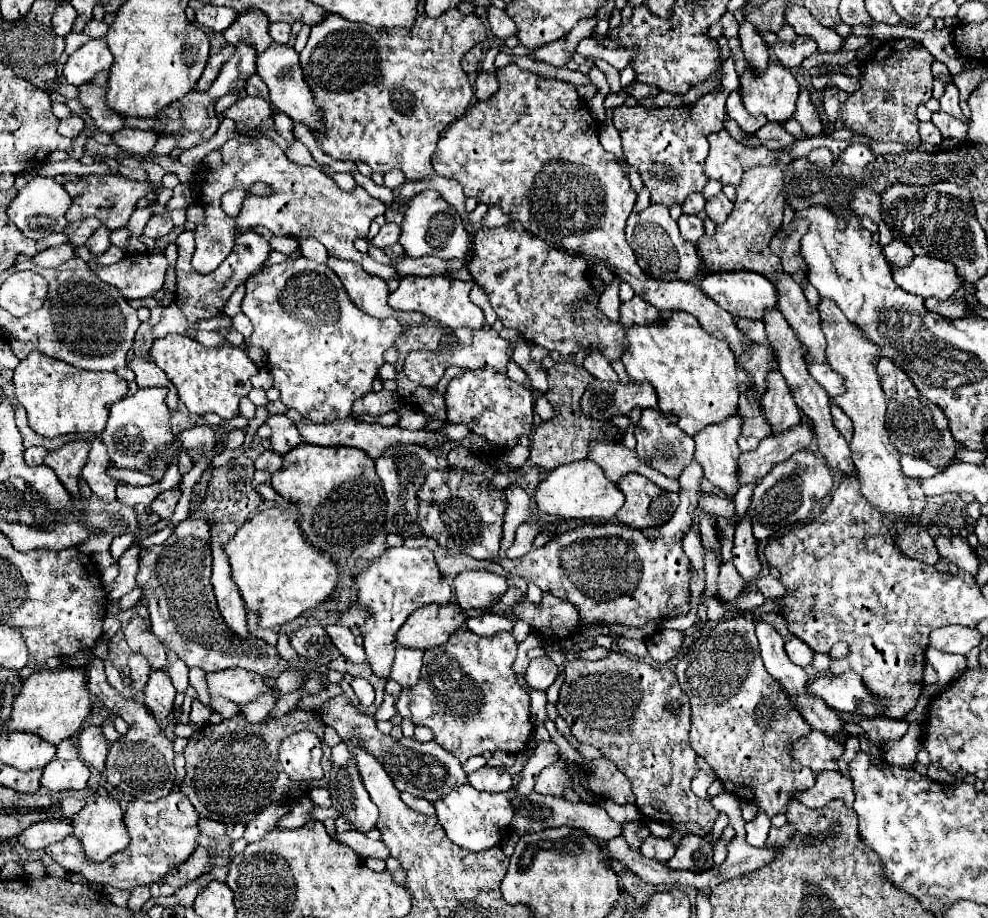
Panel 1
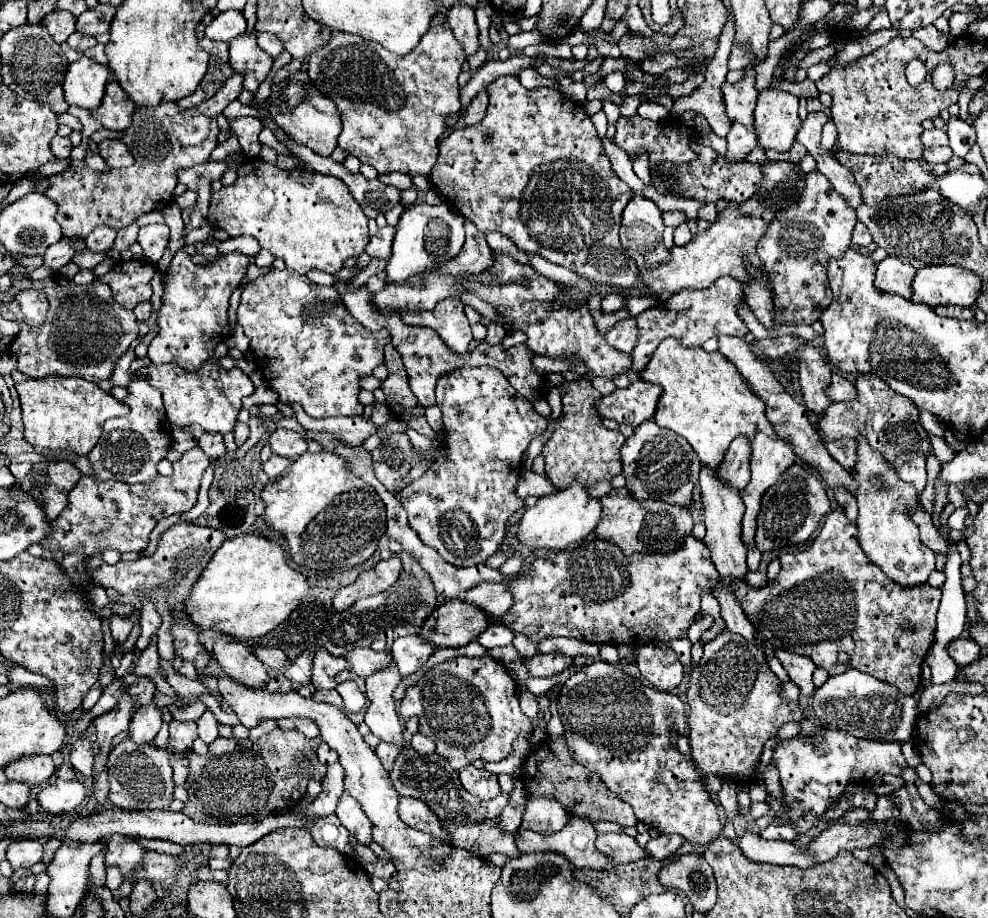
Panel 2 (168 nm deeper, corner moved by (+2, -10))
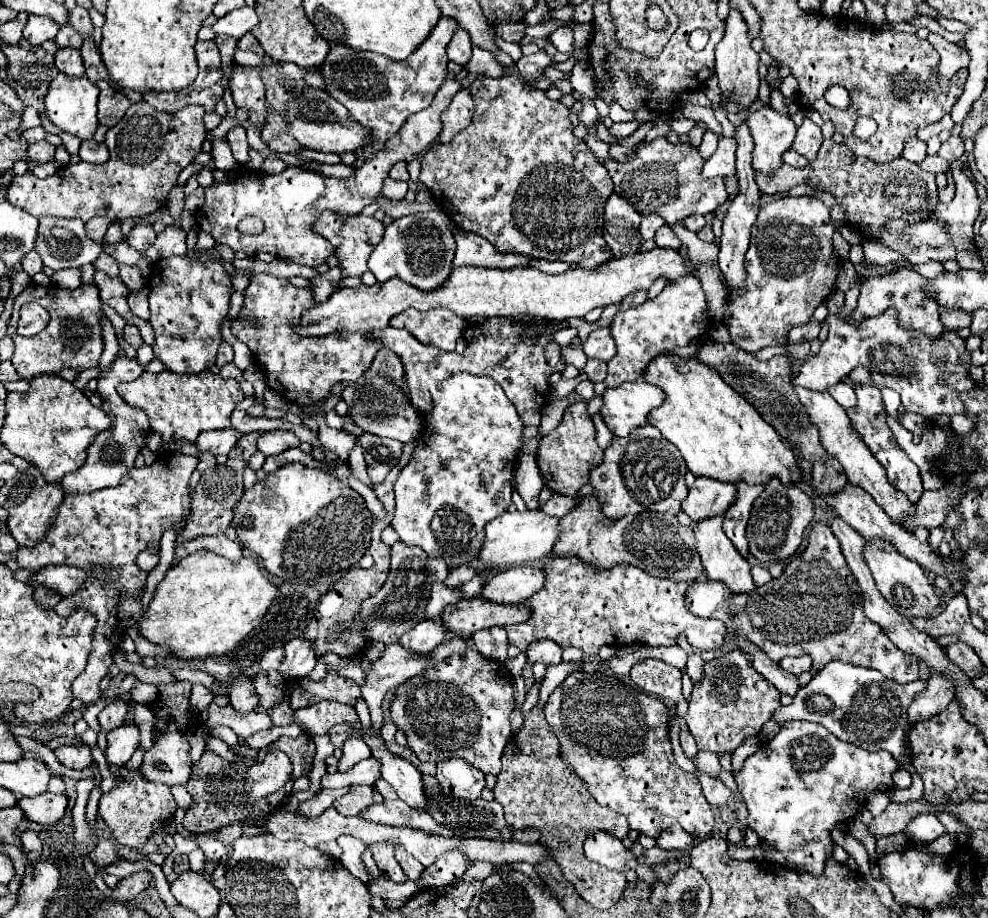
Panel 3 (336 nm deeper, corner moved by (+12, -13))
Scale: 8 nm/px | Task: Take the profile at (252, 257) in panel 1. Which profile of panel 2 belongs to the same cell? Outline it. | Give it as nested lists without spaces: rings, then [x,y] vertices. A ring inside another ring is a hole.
[[[179,249],[169,265],[165,277],[163,307],[159,313],[159,335],[149,345],[149,359],[153,363],[175,361],[187,371],[195,371],[209,359],[219,341],[227,335],[227,309],[231,293],[241,285],[247,267],[255,259],[243,253],[225,253],[209,267],[195,265],[185,249]]]

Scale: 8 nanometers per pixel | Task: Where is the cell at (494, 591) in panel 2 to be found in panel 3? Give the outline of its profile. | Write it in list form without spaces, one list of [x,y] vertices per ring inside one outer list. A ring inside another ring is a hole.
[[[527,564],[513,566],[495,574],[483,588],[481,596],[499,604],[519,604],[531,598],[531,594],[539,592],[543,588],[543,582],[545,578],[541,568],[533,568]]]

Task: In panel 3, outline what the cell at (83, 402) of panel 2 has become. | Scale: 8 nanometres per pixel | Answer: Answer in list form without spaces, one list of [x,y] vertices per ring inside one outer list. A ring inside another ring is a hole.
[[[43,374],[39,378],[31,378],[29,384],[29,392],[7,394],[7,420],[1,430],[1,442],[15,456],[37,466],[47,482],[61,482],[65,474],[83,466],[87,448],[99,432],[115,426],[115,416],[95,408],[81,390],[59,376]]]

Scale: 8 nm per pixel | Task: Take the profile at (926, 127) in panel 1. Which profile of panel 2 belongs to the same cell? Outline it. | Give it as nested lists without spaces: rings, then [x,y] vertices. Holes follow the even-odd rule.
[[[927,147],[923,151],[923,157],[929,163],[947,163],[951,159],[951,147]]]

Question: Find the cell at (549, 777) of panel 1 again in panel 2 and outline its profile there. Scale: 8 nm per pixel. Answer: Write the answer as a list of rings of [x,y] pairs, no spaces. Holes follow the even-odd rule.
[[[543,795],[527,801],[527,809],[523,815],[523,829],[533,829],[543,835],[551,835],[561,831],[569,821],[569,813],[565,807],[553,797]]]

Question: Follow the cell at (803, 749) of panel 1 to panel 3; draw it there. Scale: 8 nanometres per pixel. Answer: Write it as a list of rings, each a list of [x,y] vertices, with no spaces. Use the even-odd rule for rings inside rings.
[[[791,720],[781,726],[773,740],[761,744],[759,750],[745,760],[743,770],[735,772],[733,776],[749,810],[747,818],[749,828],[753,828],[763,842],[775,846],[793,868],[807,872],[811,876],[819,876],[823,874],[825,862],[833,856],[835,842],[831,838],[831,830],[843,820],[853,818],[865,806],[865,800],[871,792],[891,790],[893,788],[891,774],[897,768],[899,766],[893,760],[893,756],[883,750],[867,752],[859,746],[841,742],[825,728],[821,728],[819,734],[819,730],[815,730],[813,724]]]

